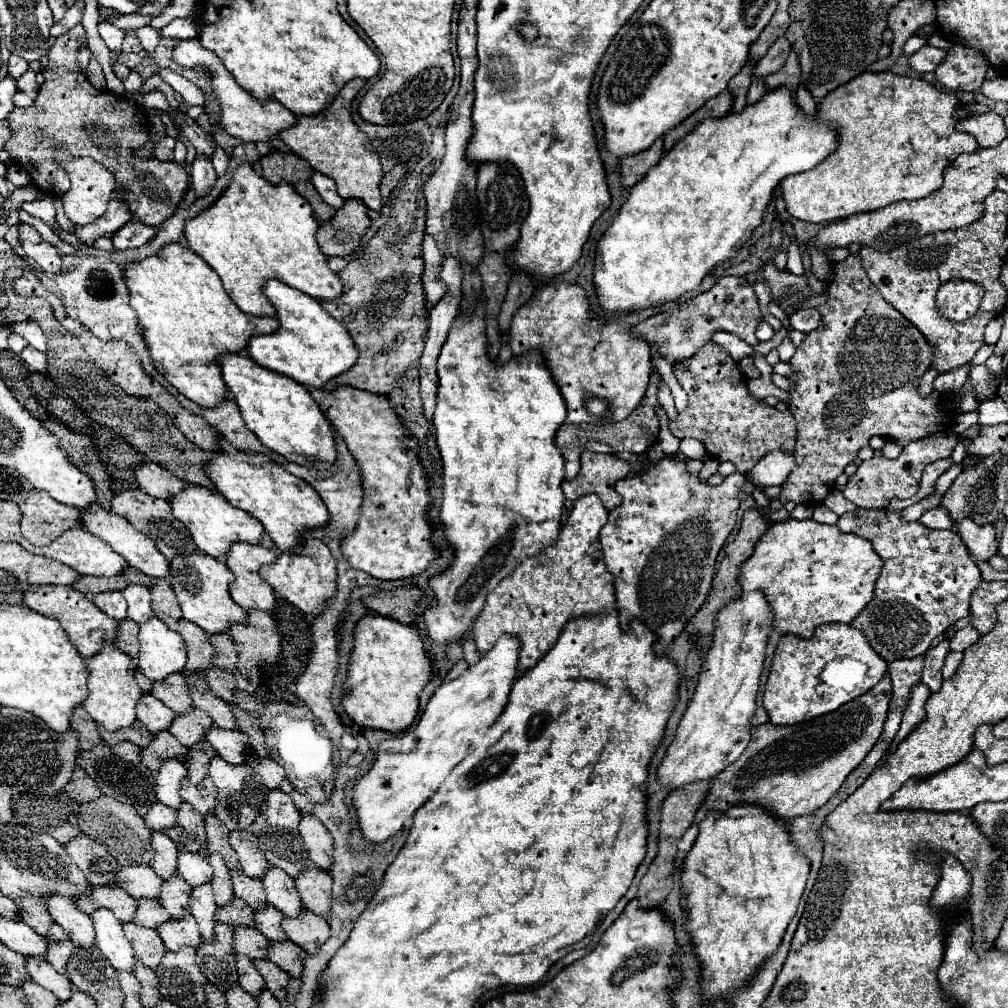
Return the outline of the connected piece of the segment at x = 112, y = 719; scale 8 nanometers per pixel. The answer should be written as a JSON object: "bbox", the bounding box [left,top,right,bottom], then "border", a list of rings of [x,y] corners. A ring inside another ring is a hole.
{"bbox":[83,643,143,731],"border":[[[105,643],[101,653],[87,659],[89,669],[89,697],[83,703],[85,711],[107,731],[119,731],[125,727],[131,727],[137,721],[135,705],[143,697],[141,687],[135,681],[137,665],[131,661],[131,657],[117,647]]]}

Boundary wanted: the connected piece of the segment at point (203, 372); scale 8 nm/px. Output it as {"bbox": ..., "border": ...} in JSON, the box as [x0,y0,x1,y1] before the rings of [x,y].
{"bbox":[125,243,277,409],"border":[[[181,243],[165,245],[159,255],[129,265],[125,269],[125,279],[131,293],[131,307],[137,311],[139,323],[143,327],[143,337],[157,371],[181,395],[189,397],[193,403],[205,409],[213,409],[213,405],[219,405],[227,397],[227,385],[221,375],[219,355],[241,353],[245,351],[245,341],[249,341],[249,337],[273,333],[273,329],[277,329],[275,317],[253,317],[243,313],[225,293],[219,275],[197,253]]]}

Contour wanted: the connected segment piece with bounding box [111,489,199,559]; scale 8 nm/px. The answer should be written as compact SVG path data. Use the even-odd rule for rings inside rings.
M133 489L133 491L123 491L123 493L115 495L113 501L111 501L111 507L113 507L113 513L125 517L139 533L143 533L149 539L153 539L157 549L165 557L173 559L175 555L189 555L189 553L197 553L199 551L197 545L193 543L189 531L185 529L185 525L173 517L171 505L167 501L155 499L155 497L147 495L147 493L143 493L141 489Z

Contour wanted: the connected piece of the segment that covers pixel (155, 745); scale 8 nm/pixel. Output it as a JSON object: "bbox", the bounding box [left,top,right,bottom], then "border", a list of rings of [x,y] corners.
{"bbox":[141,731,189,771],"border":[[[161,731],[159,735],[155,735],[151,745],[141,751],[141,763],[145,763],[151,771],[157,771],[165,763],[165,759],[185,759],[187,753],[189,749],[183,747],[169,731]]]}

